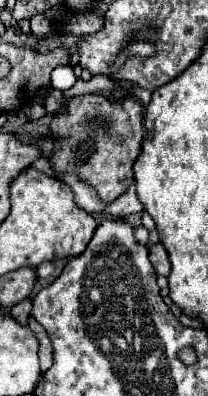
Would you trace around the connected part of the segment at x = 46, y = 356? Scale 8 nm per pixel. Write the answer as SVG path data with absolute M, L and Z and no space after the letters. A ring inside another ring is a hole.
M28 319L28 327L32 329L32 333L36 335L38 343L40 343L40 351L38 351L38 357L40 357L40 367L42 371L48 371L48 367L52 365L52 345L50 345L50 339L46 335L46 331L40 327L40 323L36 319Z

